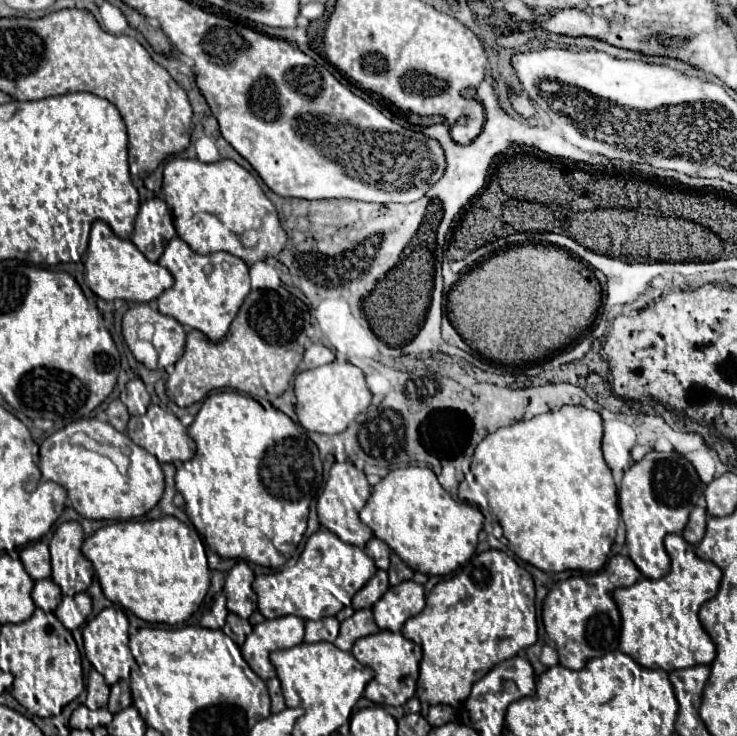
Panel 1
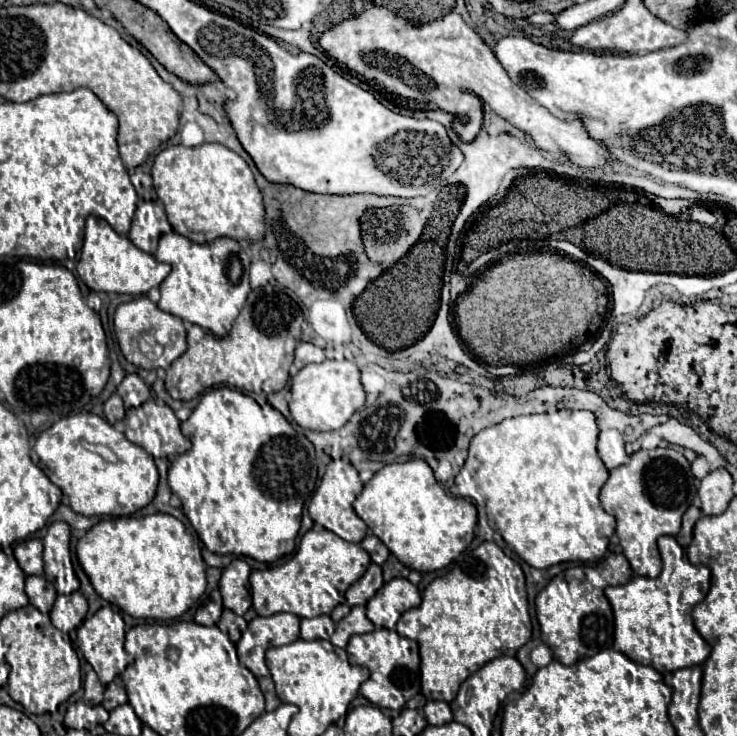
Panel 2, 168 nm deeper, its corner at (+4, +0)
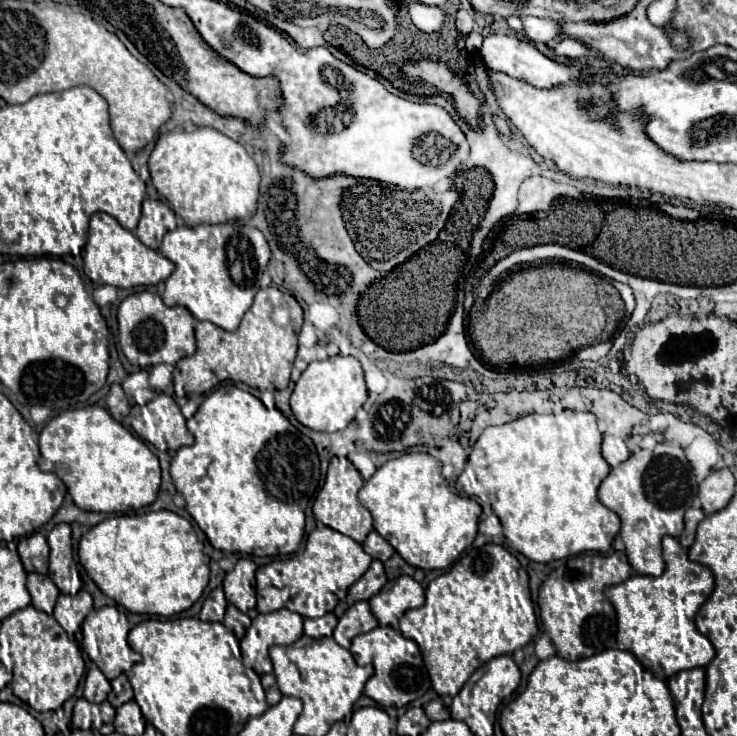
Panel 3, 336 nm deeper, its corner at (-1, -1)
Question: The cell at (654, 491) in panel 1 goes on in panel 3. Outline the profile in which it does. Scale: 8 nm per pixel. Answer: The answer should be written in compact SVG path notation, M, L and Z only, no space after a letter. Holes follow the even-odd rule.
M658 443L652 451L638 451L638 453L630 455L624 463L612 467L608 477L600 483L598 499L602 501L602 505L606 505L610 511L614 511L620 517L620 521L622 521L620 537L626 545L628 561L630 561L632 569L636 573L650 575L650 577L662 575L664 559L662 559L660 539L664 535L678 537L682 533L682 529L684 529L682 519L684 519L686 509L692 507L694 491L696 491L696 483L694 483L694 477L692 477L692 469L688 469L684 449L678 443Z

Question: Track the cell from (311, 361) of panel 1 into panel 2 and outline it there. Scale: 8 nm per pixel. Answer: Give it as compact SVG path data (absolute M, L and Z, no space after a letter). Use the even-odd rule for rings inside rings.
M309 342L297 344L297 350L295 350L295 366L297 368L303 368L305 364L311 364L311 362L323 362L323 360L325 360L323 348L309 344Z

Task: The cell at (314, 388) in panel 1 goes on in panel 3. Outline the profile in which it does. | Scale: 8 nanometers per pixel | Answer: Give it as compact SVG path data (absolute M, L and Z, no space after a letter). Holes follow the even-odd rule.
M328 357L324 361L312 361L296 381L296 387L290 397L290 407L294 417L308 429L314 431L340 431L354 419L356 411L368 399L364 371L356 357Z

